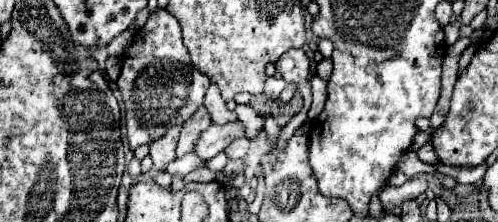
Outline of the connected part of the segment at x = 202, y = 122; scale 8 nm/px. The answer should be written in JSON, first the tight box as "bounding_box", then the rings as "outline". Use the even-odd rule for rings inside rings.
{"bounding_box":[177,110,213,158],"outline":[[[207,110],[195,112],[195,116],[189,118],[189,120],[181,126],[181,136],[179,136],[179,144],[177,144],[177,158],[185,156],[187,152],[193,152],[199,136],[201,136],[201,132],[207,130],[211,124],[213,124],[213,122],[209,122]]]}

